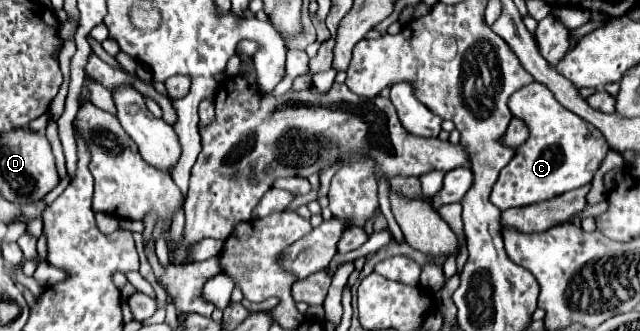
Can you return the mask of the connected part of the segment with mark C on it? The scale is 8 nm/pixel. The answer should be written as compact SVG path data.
M538 81L522 87L510 97L510 111L514 117L526 121L530 137L516 149L514 157L500 171L500 177L494 183L490 201L500 211L558 197L594 179L608 153L608 141L594 125L562 107L556 97L550 95L548 87Z

